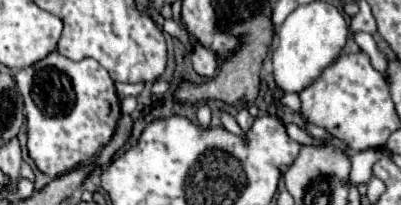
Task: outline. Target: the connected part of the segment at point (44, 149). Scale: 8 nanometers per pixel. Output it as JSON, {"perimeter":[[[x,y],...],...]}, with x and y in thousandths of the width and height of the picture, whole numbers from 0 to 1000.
{"perimeter":[[[135,244],[115,283],[95,293],[90,312],[45,341],[40,410],[60,478],[60,527],[65,527],[70,741],[110,849],[150,859],[165,829],[214,800],[279,683],[294,585],[304,566],[299,478],[289,459],[284,390],[274,380],[269,341],[259,341],[234,283],[209,283],[200,302],[185,302],[165,273],[155,273],[145,244]]]}

